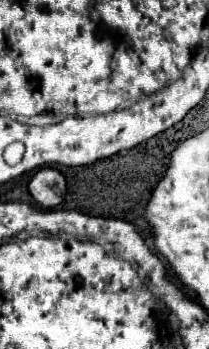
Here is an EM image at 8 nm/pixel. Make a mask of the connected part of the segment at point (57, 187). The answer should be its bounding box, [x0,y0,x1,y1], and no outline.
[28,168,66,208]

